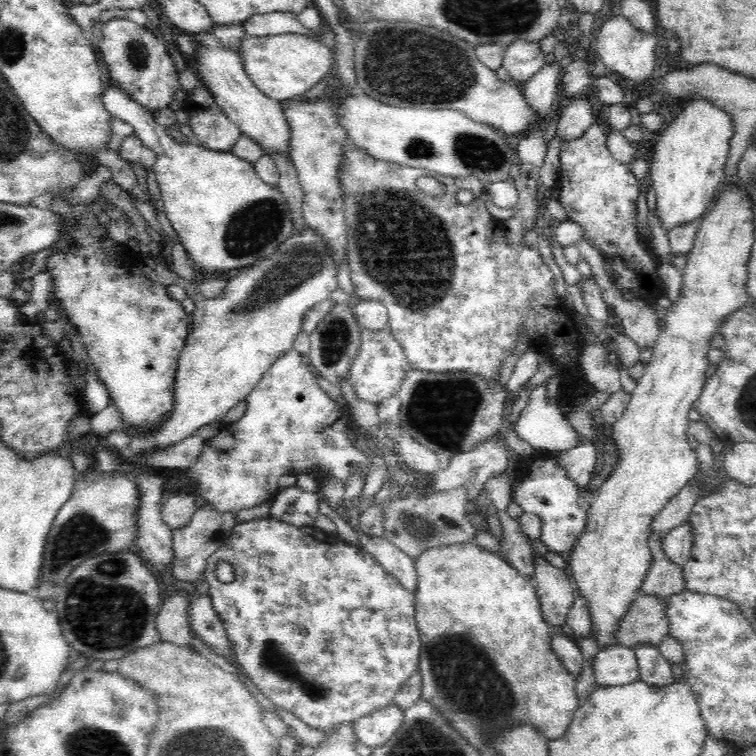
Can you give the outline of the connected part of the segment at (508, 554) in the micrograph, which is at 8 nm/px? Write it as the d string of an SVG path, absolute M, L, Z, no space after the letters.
M500 514L502 537L499 542L504 559L522 575L531 578L535 574L535 554L530 545L530 538L520 529L518 519L508 514Z

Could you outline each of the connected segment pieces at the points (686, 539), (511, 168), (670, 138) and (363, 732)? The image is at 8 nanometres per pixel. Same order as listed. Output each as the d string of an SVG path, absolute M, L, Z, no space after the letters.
M687 520L666 533L661 541L665 555L674 565L683 568L684 564L691 560L693 528L691 528L691 524Z
M360 92L348 95L338 105L337 115L342 128L347 130L349 140L378 160L425 168L447 177L474 175L483 184L506 181L510 175L516 174L516 164L519 162L517 151L506 142L506 136L494 127L476 122L461 112L402 108L378 102L374 97Z
M685 98L681 101L681 111L657 138L648 181L656 192L656 214L661 226L668 232L676 225L702 218L709 210L720 182L724 178L724 168L729 155L730 139L734 136L732 115L713 105L705 98Z
M392 704L352 721L355 738L372 749L386 744L401 727L404 713Z

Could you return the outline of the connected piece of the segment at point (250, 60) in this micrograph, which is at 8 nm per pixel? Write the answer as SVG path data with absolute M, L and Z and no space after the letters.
M300 33L272 36L250 36L244 34L238 53L253 84L266 96L277 100L288 100L304 95L306 90L326 78L334 62L333 49L319 39Z

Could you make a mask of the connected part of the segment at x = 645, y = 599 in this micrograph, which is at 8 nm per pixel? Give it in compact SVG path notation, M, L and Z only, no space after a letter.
M638 592L617 624L615 644L632 650L644 642L658 646L669 634L669 630L670 625L665 615L665 597Z

